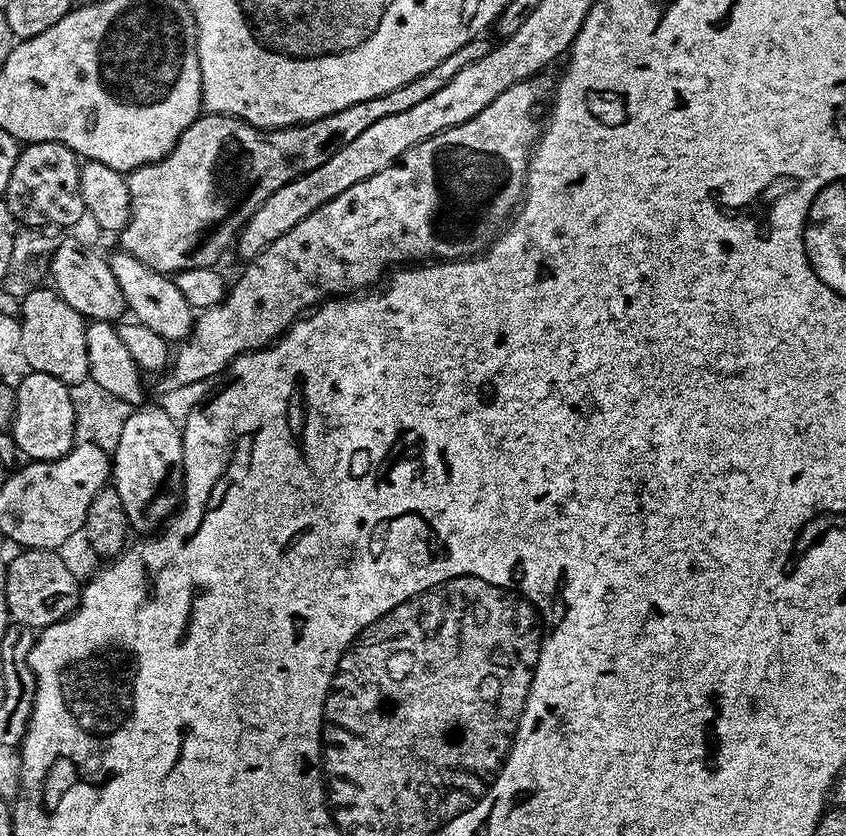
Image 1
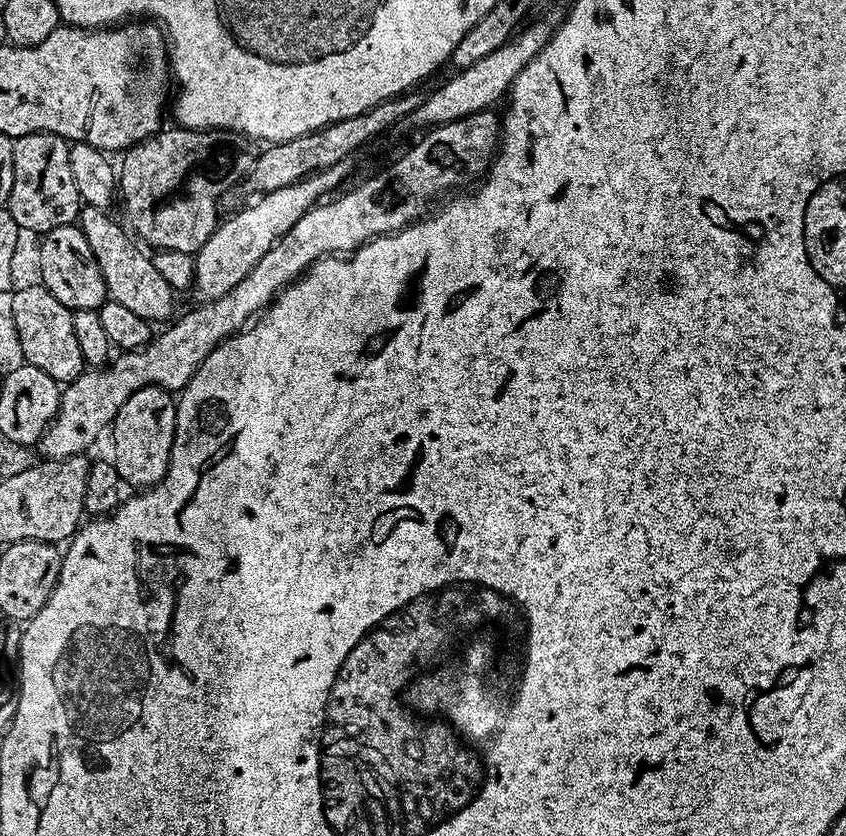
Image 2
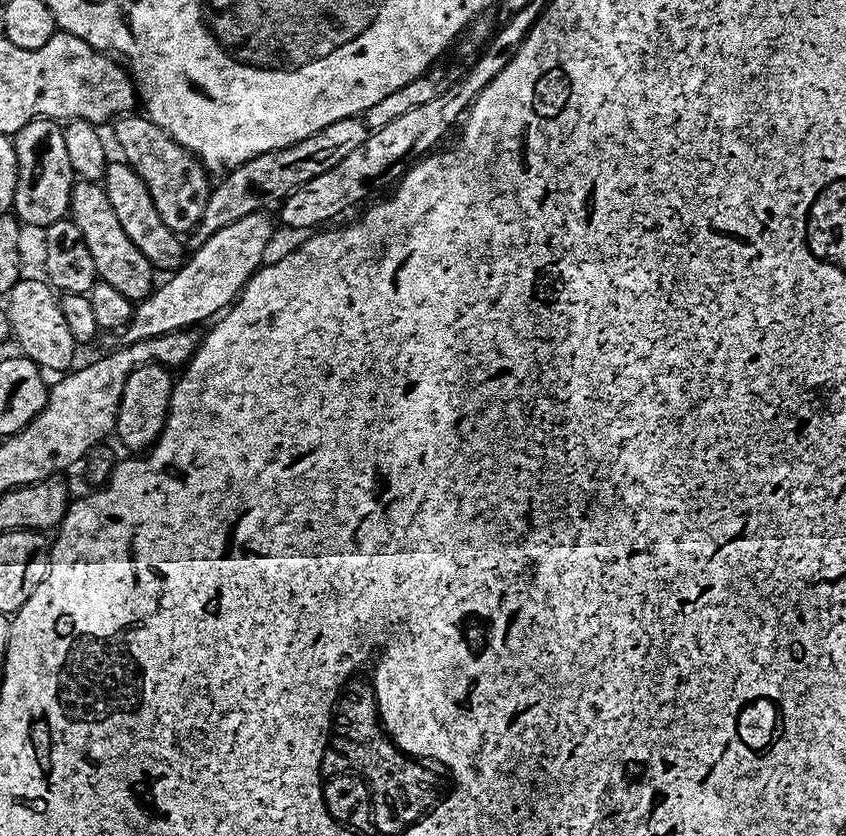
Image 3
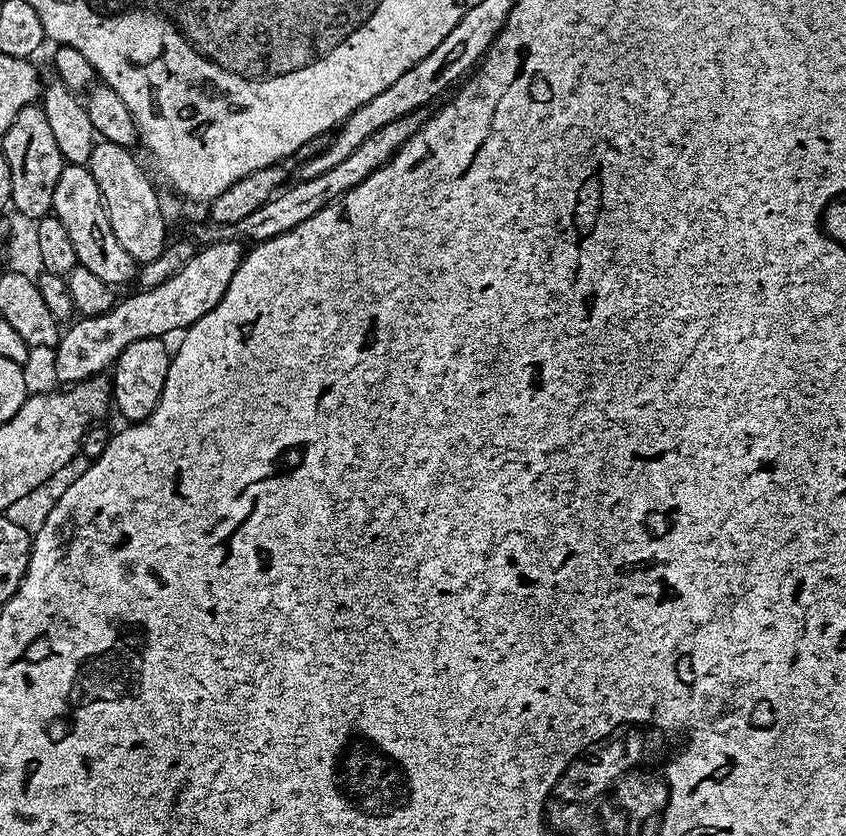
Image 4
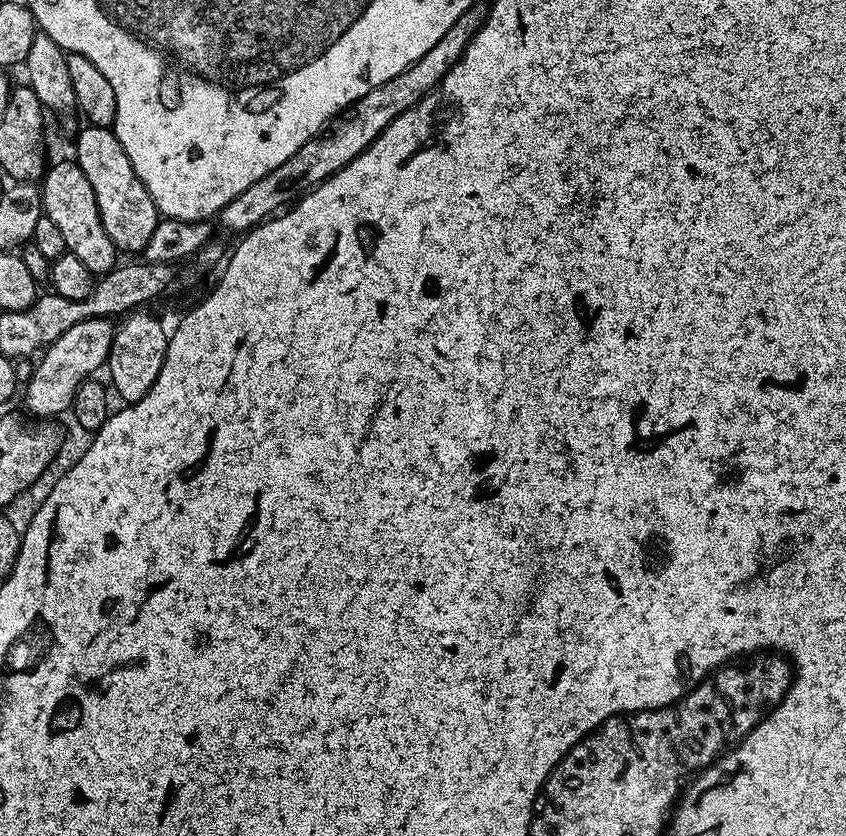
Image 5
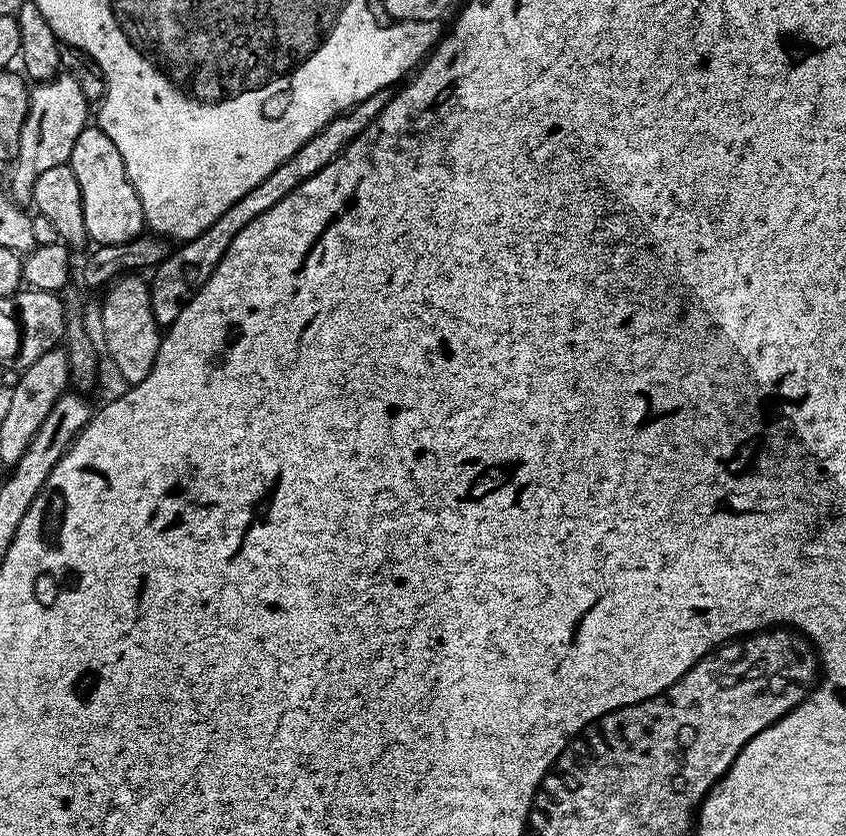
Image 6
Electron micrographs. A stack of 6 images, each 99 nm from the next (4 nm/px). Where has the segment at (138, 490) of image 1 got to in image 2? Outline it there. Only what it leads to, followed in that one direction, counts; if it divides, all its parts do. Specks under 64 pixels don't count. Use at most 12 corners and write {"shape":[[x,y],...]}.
{"shape":[[151,384],[120,405],[110,433],[132,490],[168,473],[177,397]]}

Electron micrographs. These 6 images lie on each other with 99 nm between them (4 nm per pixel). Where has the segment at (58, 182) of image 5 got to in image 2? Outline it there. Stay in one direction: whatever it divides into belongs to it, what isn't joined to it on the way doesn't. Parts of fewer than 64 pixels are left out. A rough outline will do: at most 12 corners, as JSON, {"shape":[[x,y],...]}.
{"shape":[[103,208],[78,227],[109,297],[138,318],[167,321],[174,289],[152,256]]}

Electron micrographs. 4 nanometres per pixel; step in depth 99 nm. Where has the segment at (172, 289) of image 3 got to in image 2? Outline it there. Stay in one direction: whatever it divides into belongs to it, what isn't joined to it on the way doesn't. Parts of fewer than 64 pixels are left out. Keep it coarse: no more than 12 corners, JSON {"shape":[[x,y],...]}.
{"shape":[[349,161],[257,195],[194,256],[194,292],[238,286],[302,214],[337,191]]}

